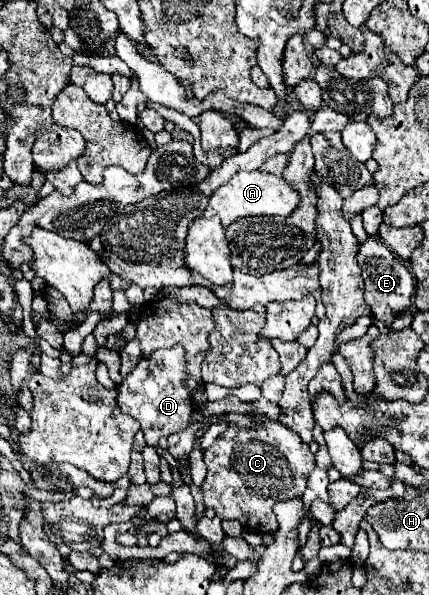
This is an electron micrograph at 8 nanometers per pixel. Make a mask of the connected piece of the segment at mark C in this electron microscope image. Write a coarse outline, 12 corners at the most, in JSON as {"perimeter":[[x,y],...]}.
{"perimeter":[[260,413],[204,451],[206,507],[250,531],[302,497],[316,465]]}

